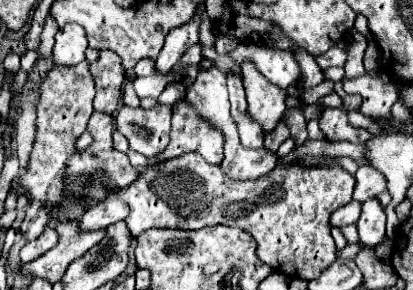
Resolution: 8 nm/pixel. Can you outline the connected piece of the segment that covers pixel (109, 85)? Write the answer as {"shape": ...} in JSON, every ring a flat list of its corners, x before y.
{"shape":[[102,50,100,58,92,62,92,76,96,82,94,110,114,114,122,96,122,86,126,80,120,56,112,50]]}

